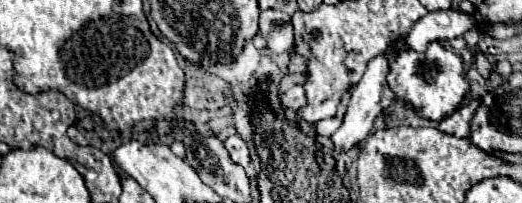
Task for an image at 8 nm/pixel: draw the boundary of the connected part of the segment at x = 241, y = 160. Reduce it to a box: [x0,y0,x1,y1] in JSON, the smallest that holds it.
[224,134,250,168]

